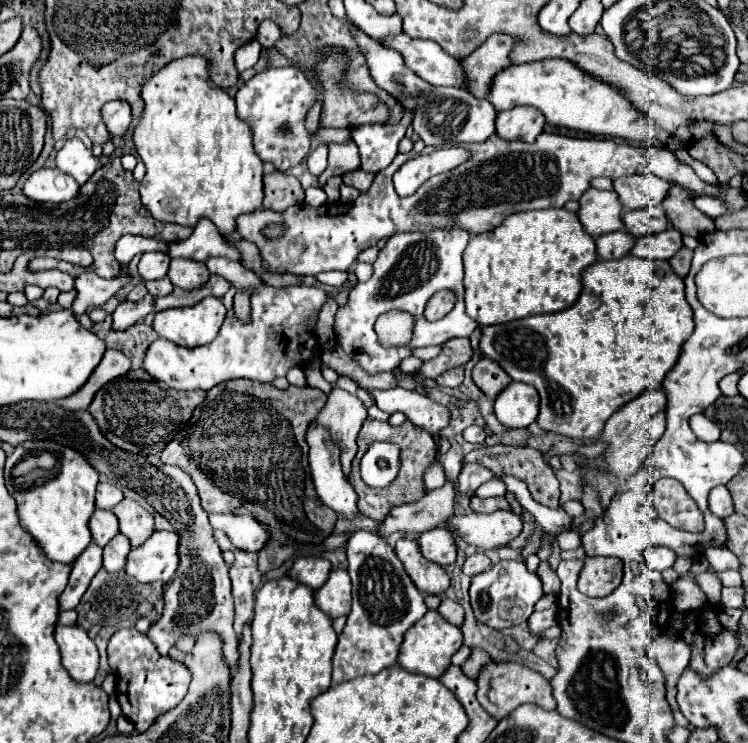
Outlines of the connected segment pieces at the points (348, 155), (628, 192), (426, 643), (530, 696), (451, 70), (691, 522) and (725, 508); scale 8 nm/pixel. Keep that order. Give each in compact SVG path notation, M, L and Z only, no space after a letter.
M352 140L342 142L342 144L330 144L328 146L328 168L322 172L318 180L320 184L324 184L326 178L334 174L342 176L358 168L360 168L360 154L358 154L358 146Z
M634 174L614 180L614 192L628 210L658 206L670 190L670 184L652 174Z
M428 610L412 628L406 630L396 664L412 674L424 674L430 678L438 678L444 672L444 666L450 664L450 656L460 648L462 632L458 626L446 622L436 610Z
M502 660L502 662L490 662L488 664L490 668L490 688L488 688L488 706L484 706L492 718L496 720L502 720L504 716L508 716L512 710L516 710L520 704L536 704L544 710L556 710L556 700L552 696L552 686L550 682L538 674L536 670L524 666L524 664L518 664L518 662L512 662L512 660Z
M398 34L394 38L386 38L382 44L400 50L406 66L434 86L460 88L466 84L466 72L460 60L446 54L432 40L414 40L408 38L408 34Z
M671 478L658 480L652 490L652 500L658 516L670 526L689 532L704 530L702 512L677 480Z
M716 486L710 492L710 510L718 516L724 518L728 514L732 514L732 504L730 504L730 492L726 486Z

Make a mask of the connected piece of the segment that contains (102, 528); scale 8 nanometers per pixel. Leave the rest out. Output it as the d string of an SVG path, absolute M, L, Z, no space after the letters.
M94 510L90 518L90 532L94 544L106 546L120 532L116 516L110 510Z

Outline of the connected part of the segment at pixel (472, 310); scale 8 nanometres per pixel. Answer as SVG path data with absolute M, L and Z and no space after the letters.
M546 208L512 214L498 228L474 236L464 250L466 314L484 328L520 320L524 316L566 310L582 292L582 270L596 260L594 238L584 232L576 212L568 212L566 208Z

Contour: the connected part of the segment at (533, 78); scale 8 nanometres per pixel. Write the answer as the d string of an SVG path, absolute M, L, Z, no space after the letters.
M548 58L510 66L494 78L488 100L498 112L510 110L514 106L532 106L546 116L548 124L592 136L624 138L646 144L658 138L662 132L662 128L654 124L638 106L634 106L620 90L564 58Z

